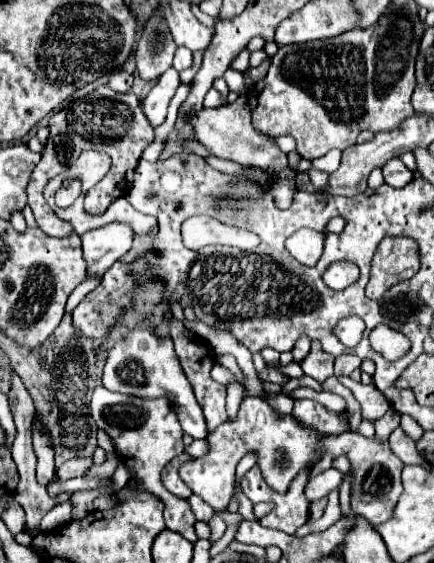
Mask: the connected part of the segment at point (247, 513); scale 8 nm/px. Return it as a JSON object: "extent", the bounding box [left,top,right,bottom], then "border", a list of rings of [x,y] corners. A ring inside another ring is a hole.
{"extent":[237,489,255,521],"border":[[[239,489],[239,509],[237,509],[237,513],[243,517],[243,519],[247,519],[247,521],[255,521],[255,517],[253,517],[253,503],[245,497],[245,495],[241,495],[243,491]]]}

